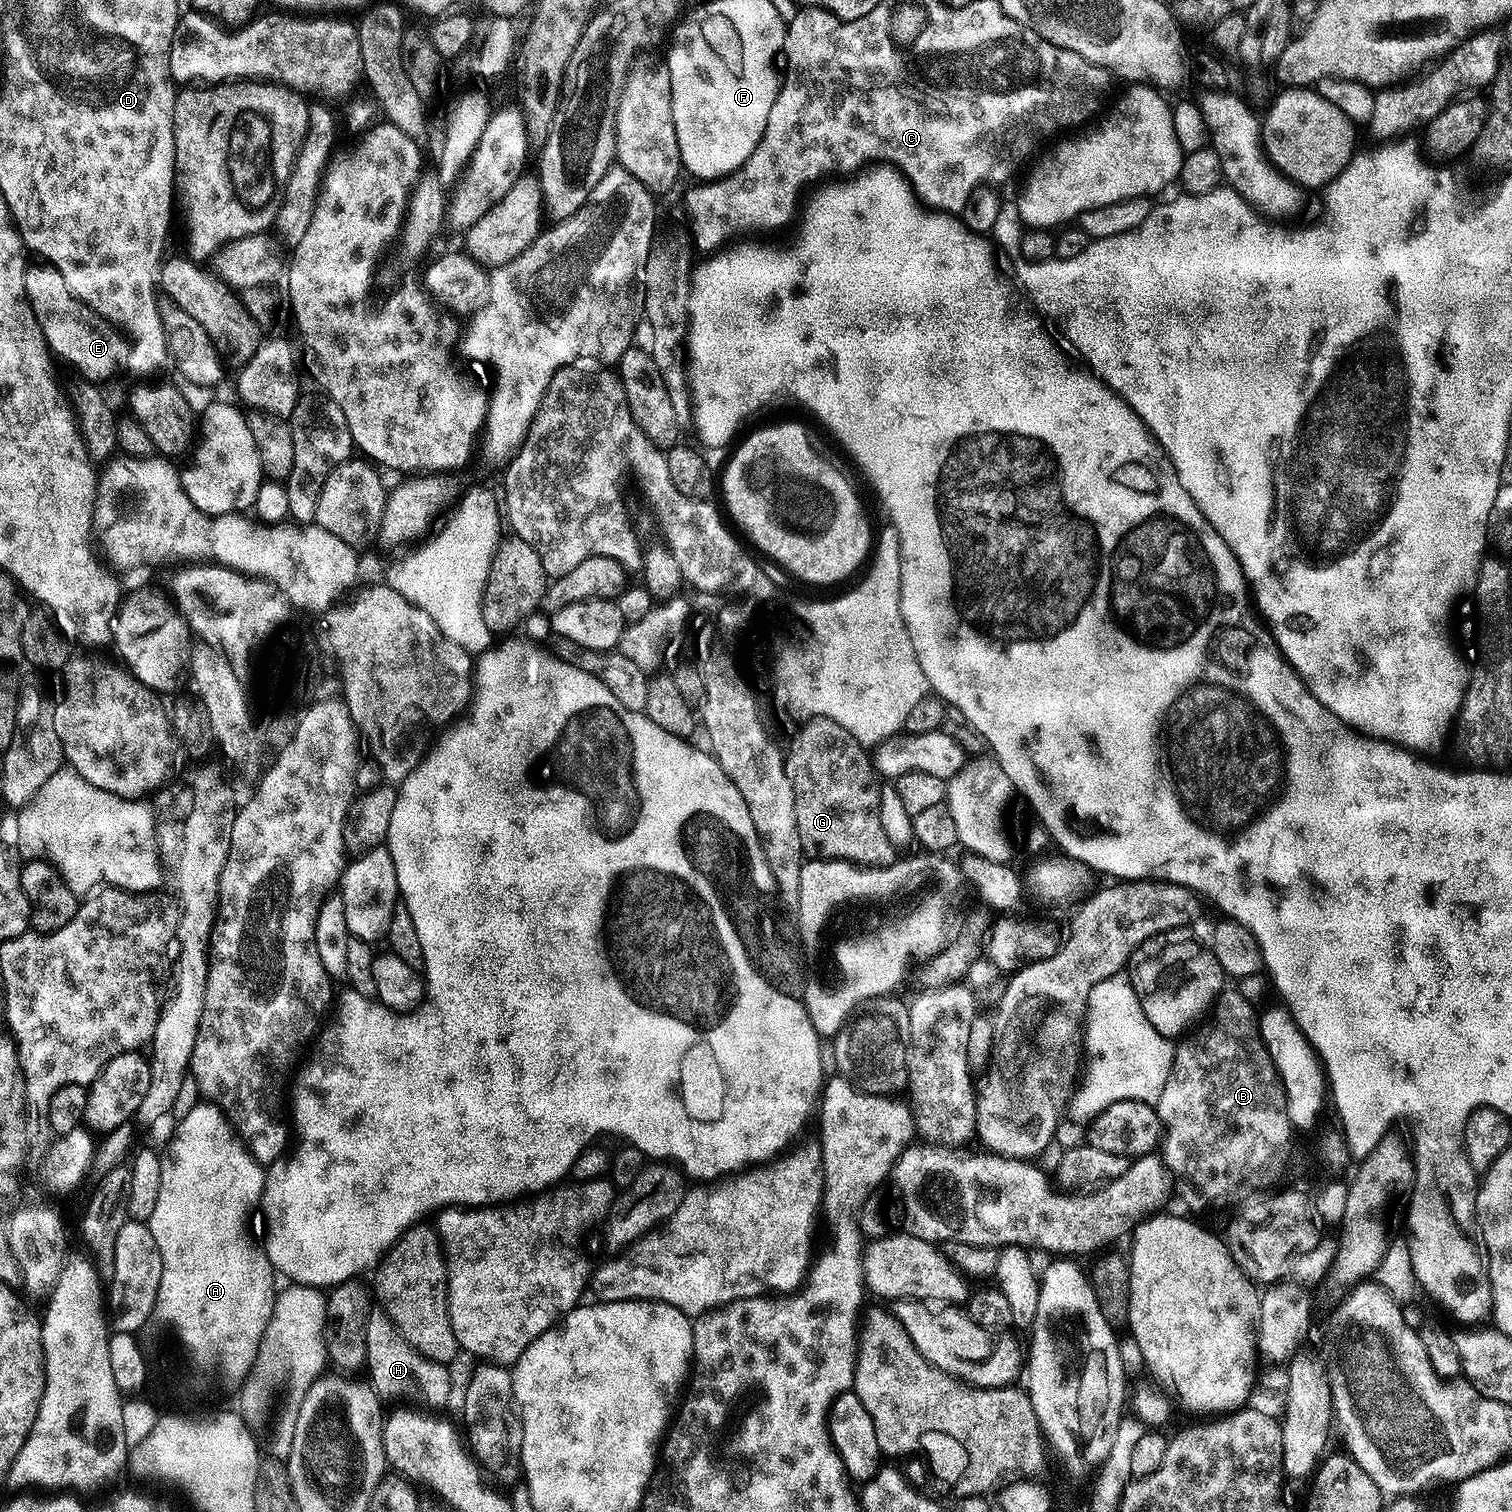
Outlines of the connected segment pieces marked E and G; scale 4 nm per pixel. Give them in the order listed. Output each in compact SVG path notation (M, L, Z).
M55 270L48 272L29 271L26 280L28 300L42 326L49 350L57 361L65 360L74 371L88 382L108 380L119 368L125 367L129 341L105 316L99 316L90 306L83 304L66 286L66 278Z
M816 716L813 720L805 720L799 725L800 728L792 736L788 748L784 752L784 769L786 770L786 778L790 778L790 790L794 790L794 818L798 826L798 838L800 839L800 850L805 857L819 858L822 860L847 860L851 863L870 868L879 868L885 864L894 864L898 859L898 849L891 844L886 838L886 833L882 828L881 819L879 817L879 796L880 789L877 782L872 781L874 777L874 764L870 759L869 753L860 745L853 736L846 730L842 730L842 726L838 726L836 722L830 722Z

